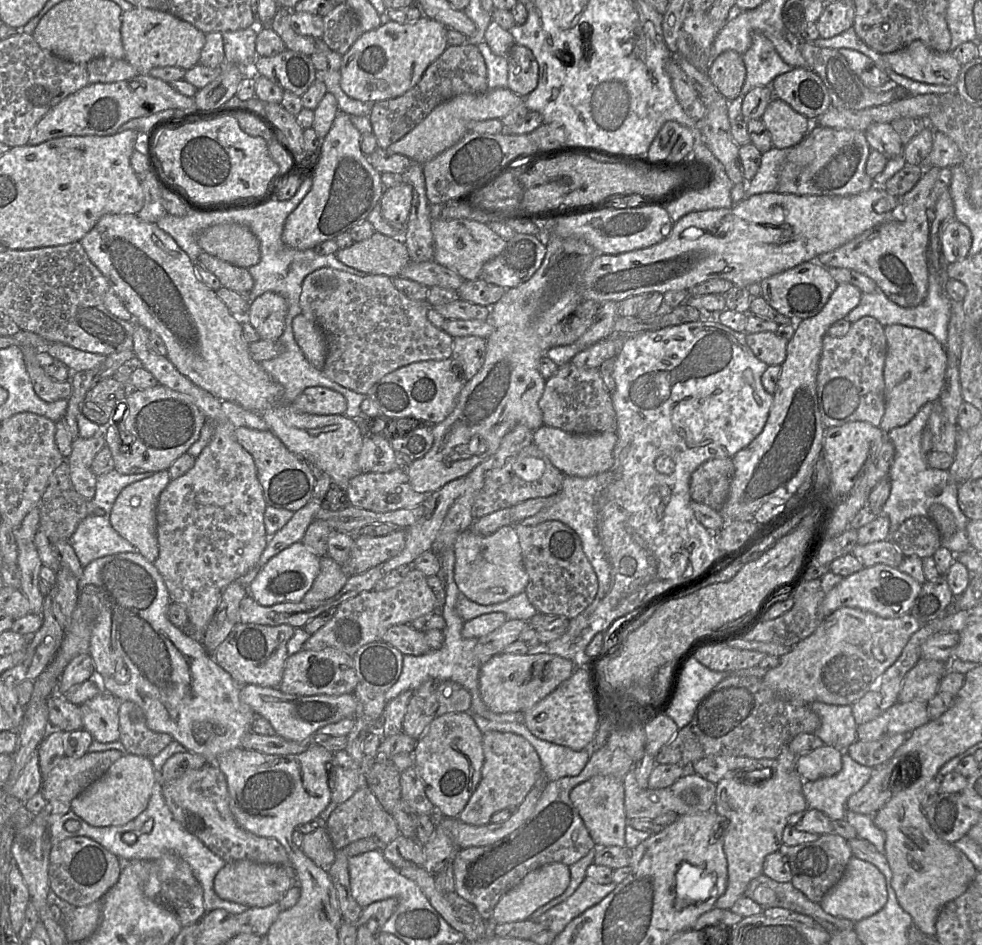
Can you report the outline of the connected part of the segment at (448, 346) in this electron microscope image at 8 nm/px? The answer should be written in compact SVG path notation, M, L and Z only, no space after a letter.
M330 267L320 268L305 277L299 302L301 314L319 326L328 339L322 372L330 380L357 393L367 395L375 383L400 367L419 361L447 359L452 355L454 339L428 320L430 305L427 301L408 298L396 289L388 276L358 277Z

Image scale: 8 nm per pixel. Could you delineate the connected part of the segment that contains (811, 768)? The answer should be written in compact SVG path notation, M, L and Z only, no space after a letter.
M824 745L796 758L796 769L804 781L830 777L842 769L841 750Z

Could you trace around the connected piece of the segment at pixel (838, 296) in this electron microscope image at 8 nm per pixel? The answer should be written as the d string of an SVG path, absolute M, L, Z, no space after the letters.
M848 283L838 284L818 314L796 324L793 337L787 344L786 359L781 364L781 372L765 426L749 445L732 457L734 476L727 500L720 509L725 523L754 520L754 514L759 508L773 498L790 500L787 505L792 505L804 500L809 495L813 485L814 466L822 455L824 434L827 429L821 420L817 398L817 374L822 352L822 339L832 324L847 317L848 313L858 306L861 296L862 292L856 286Z

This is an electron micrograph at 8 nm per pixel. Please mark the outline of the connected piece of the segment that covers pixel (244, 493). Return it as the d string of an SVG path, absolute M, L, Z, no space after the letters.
M136 324L133 333L133 352L138 364L156 378L158 385L189 396L206 420L213 425L213 436L195 458L193 467L181 477L171 479L161 492L156 508L159 553L154 566L165 582L170 602L178 603L187 610L189 621L195 625L202 639L226 587L245 576L259 562L270 538L266 534L264 524L267 504L254 460L236 440L236 427L223 412L222 401L182 375L167 357L155 353L149 343L149 333L145 327Z

